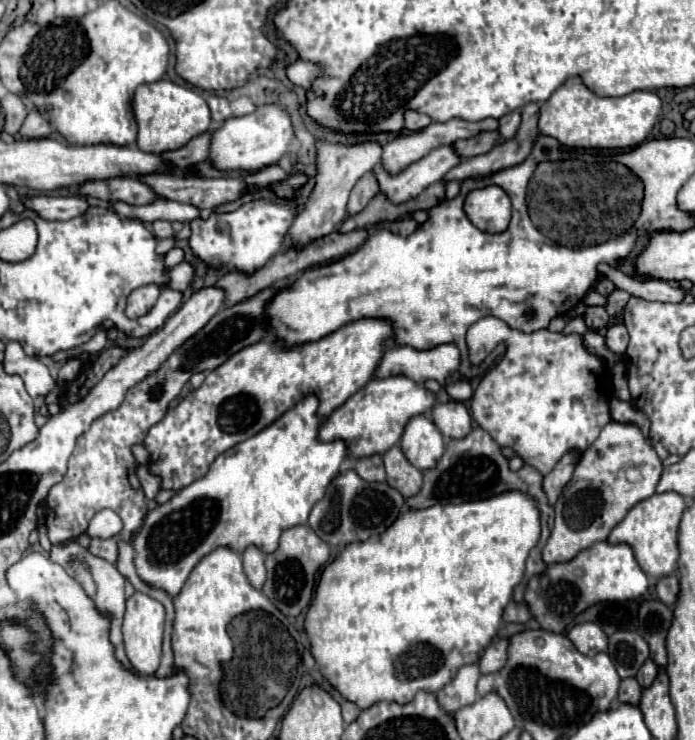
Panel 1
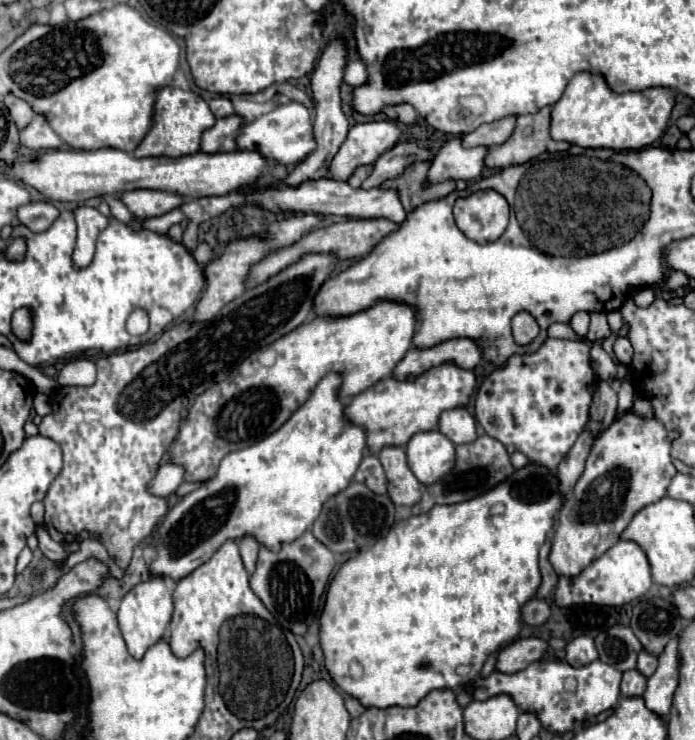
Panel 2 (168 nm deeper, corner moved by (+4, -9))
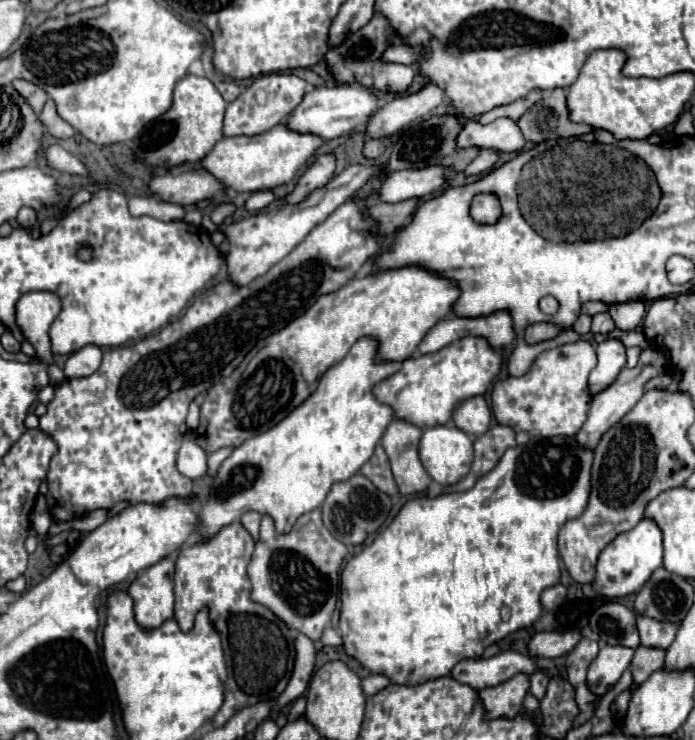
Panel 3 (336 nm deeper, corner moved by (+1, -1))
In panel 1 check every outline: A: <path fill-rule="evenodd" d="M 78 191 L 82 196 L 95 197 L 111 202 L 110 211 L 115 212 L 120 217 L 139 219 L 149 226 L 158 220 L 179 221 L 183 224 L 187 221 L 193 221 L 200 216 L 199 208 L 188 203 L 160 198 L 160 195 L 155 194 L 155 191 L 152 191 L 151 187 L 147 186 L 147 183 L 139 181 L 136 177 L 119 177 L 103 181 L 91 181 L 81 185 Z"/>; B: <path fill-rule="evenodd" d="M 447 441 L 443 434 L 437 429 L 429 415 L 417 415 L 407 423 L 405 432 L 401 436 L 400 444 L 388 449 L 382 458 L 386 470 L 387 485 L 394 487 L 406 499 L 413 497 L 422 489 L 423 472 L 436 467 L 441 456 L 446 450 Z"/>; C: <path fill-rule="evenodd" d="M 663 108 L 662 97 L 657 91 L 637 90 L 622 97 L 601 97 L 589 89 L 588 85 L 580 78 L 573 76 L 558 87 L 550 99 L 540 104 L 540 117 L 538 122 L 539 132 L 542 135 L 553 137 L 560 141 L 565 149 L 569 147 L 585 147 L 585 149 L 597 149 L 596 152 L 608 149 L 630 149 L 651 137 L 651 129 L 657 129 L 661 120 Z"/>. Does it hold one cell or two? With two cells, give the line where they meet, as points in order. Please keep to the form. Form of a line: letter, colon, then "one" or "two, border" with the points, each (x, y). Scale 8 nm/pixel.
A: two, border (159, 198), (143, 205), (133, 205), (122, 201), (111, 202)
B: two, border (400, 444), (404, 456), (422, 472)
C: one

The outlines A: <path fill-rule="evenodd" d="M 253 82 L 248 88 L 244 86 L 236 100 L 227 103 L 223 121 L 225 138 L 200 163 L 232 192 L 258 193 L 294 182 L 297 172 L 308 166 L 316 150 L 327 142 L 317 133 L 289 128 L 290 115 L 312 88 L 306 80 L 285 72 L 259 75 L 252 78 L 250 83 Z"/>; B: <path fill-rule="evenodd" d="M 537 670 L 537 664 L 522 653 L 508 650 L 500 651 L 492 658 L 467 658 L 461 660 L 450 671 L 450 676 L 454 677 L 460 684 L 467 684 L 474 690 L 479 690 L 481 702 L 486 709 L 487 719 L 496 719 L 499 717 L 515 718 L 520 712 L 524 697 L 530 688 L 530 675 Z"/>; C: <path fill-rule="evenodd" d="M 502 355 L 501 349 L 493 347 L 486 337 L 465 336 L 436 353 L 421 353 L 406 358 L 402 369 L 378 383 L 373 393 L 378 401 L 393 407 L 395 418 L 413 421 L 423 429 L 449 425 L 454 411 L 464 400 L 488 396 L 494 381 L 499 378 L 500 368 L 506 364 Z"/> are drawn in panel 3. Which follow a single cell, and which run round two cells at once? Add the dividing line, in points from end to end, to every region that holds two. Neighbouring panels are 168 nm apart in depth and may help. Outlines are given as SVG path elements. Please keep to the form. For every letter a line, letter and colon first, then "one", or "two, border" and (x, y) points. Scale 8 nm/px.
A: two, border (287, 122), (283, 120), (265, 131), (253, 135), (240, 134), (225, 137)
B: two, border (529, 675), (524, 672), (515, 673), (500, 683), (483, 687), (479, 690)
C: one

